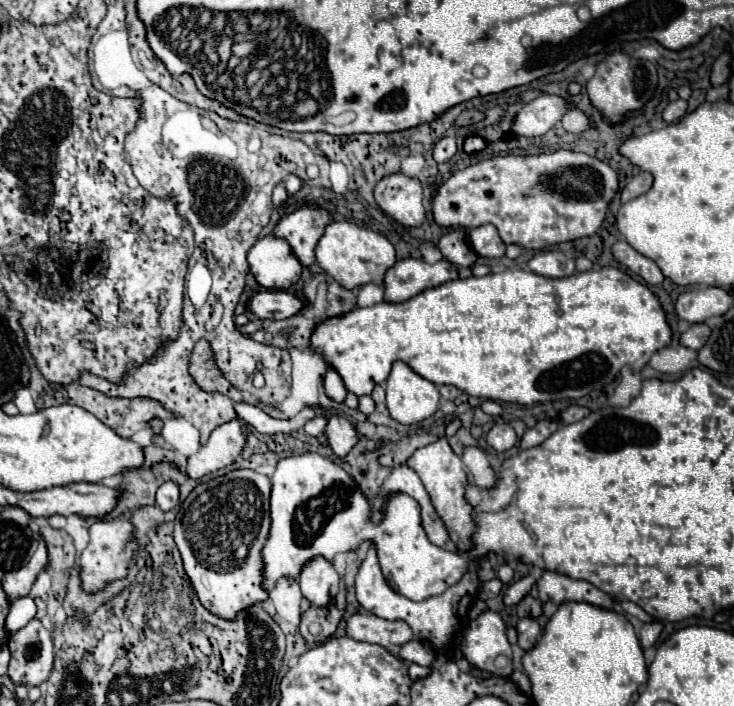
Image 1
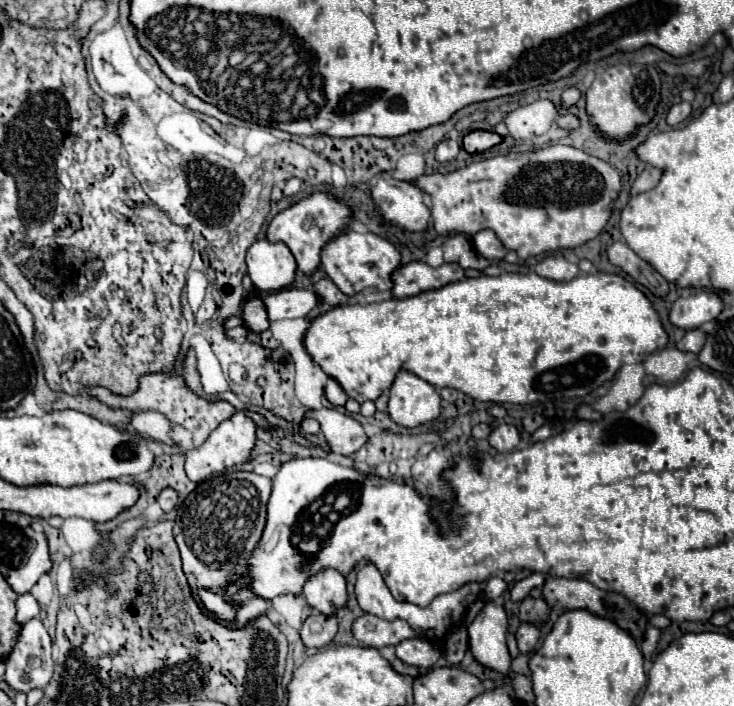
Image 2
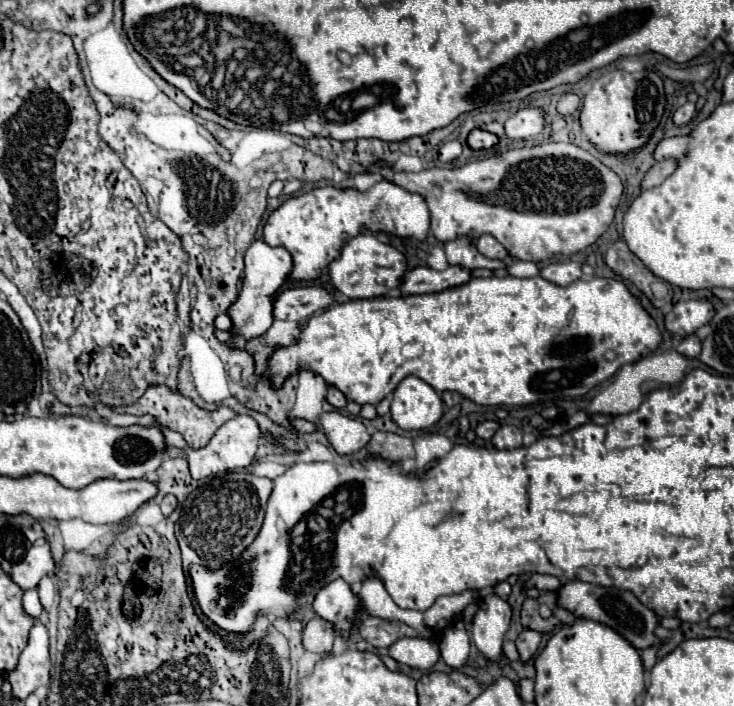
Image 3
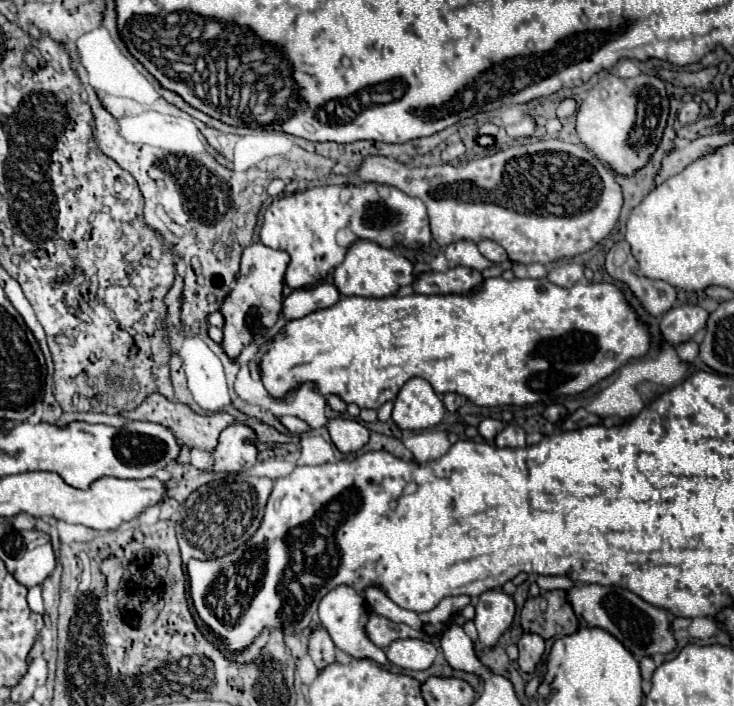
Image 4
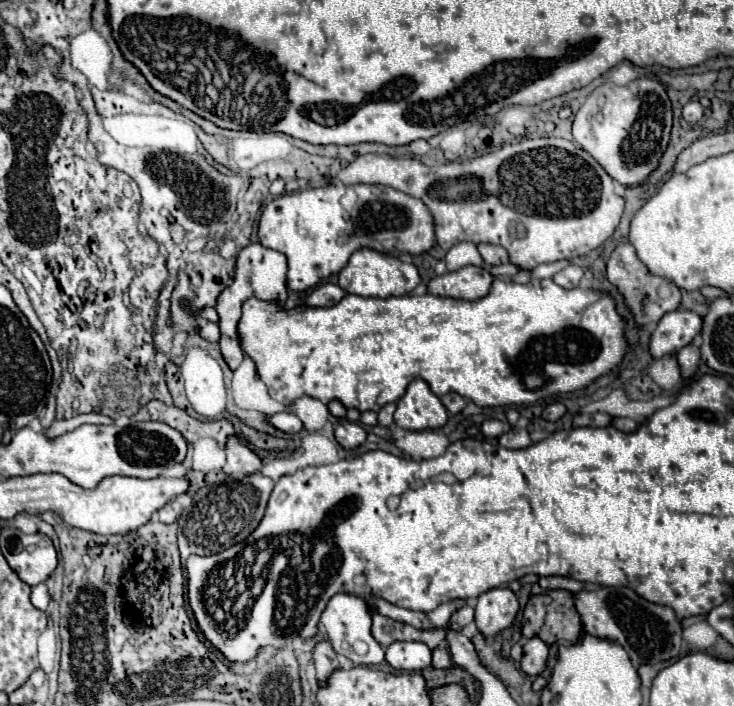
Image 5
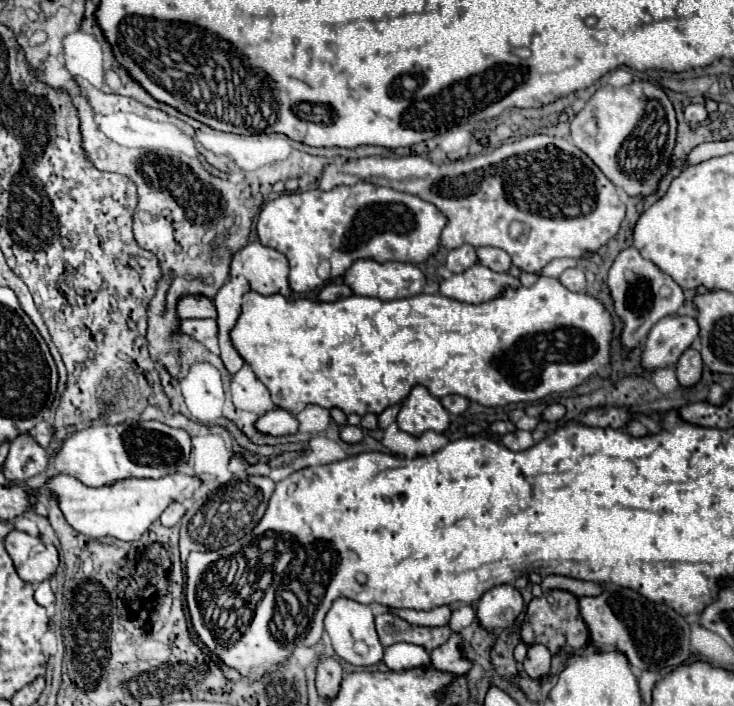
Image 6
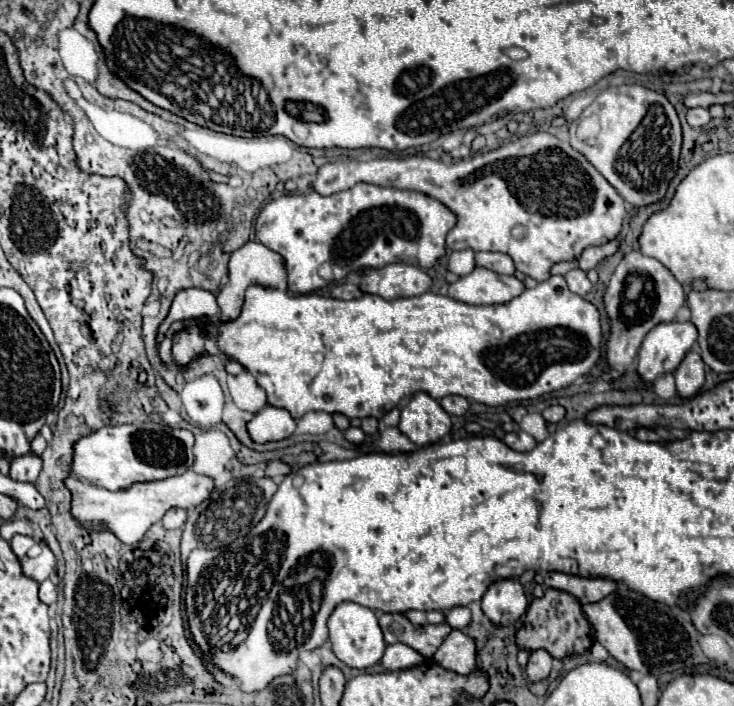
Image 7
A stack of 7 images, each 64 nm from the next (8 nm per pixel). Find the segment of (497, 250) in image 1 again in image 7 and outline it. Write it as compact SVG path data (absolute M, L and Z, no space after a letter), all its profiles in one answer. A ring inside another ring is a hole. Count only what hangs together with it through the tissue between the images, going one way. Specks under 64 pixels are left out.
M476 252L476 266L488 268L498 274L506 274L506 276L514 276L514 270L516 270L512 258L500 252Z

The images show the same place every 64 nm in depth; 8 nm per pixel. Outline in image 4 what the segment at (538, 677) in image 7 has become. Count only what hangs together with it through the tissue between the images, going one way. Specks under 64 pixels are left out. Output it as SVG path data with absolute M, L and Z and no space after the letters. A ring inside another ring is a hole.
M524 634L522 640L518 642L518 650L520 650L520 658L518 658L520 670L532 674L546 652L546 644L538 634Z

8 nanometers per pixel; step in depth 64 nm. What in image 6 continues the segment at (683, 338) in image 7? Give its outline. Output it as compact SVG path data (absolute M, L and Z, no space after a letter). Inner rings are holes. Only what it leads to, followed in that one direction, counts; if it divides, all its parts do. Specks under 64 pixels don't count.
M690 316L662 318L648 334L642 348L642 368L652 374L652 368L674 366L676 360L698 338L698 324Z

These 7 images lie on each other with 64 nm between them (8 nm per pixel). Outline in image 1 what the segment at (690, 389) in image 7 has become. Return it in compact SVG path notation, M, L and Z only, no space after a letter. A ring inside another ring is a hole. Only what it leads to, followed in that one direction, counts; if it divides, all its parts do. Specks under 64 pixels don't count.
M692 324L680 338L680 346L700 350L710 336L710 328L706 324Z

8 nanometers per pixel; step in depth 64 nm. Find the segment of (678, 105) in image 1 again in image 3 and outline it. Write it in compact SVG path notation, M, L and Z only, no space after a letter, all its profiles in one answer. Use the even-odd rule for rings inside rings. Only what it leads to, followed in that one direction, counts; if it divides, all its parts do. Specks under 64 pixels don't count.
M686 102L684 106L680 106L676 112L674 112L674 124L676 126L684 126L688 124L696 114L696 104L694 102Z

